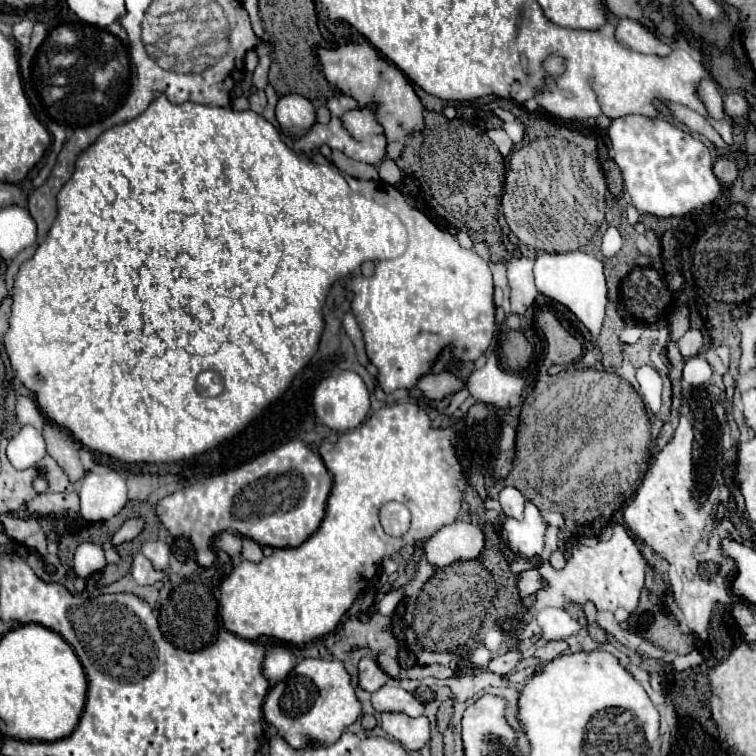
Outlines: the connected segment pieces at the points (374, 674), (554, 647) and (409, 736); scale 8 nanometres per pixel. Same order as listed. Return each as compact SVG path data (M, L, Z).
M372 655L360 659L360 663L358 663L358 685L362 689L366 689L368 693L374 693L386 681L390 681L390 677L376 665L376 659Z
M550 641L544 647L538 648L534 656L540 659L540 663L548 663L568 650L569 645L566 641Z
M384 713L382 729L408 751L420 751L430 739L430 721L426 715L412 719L400 713Z

